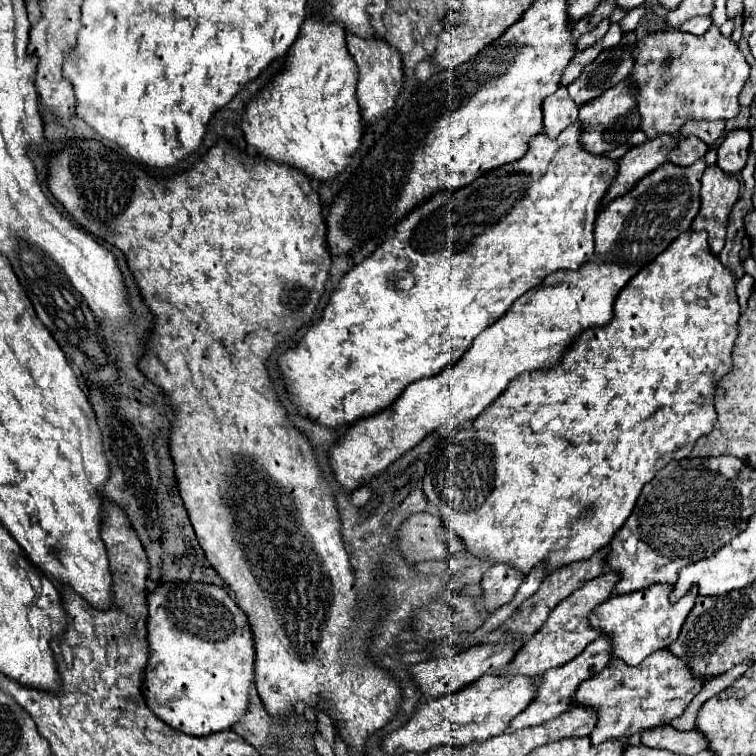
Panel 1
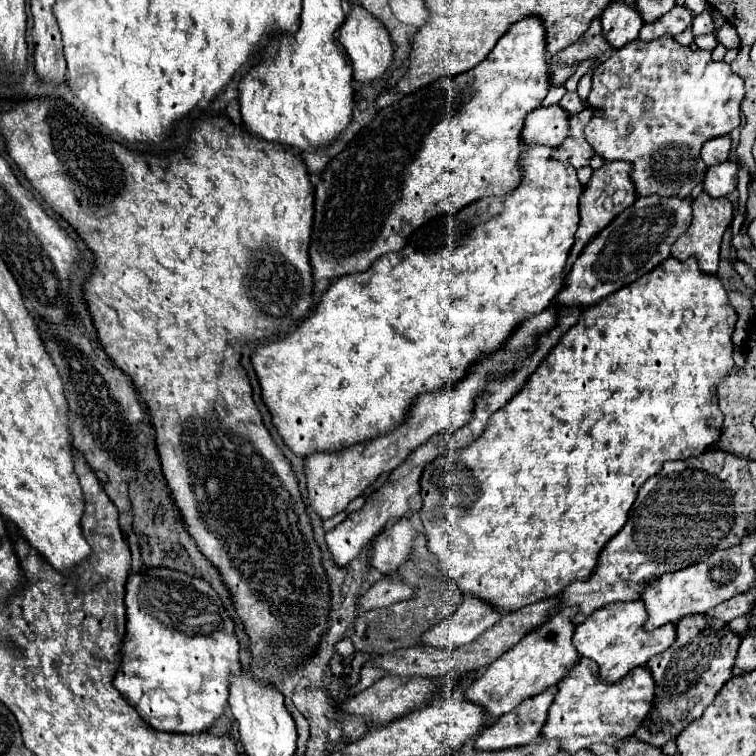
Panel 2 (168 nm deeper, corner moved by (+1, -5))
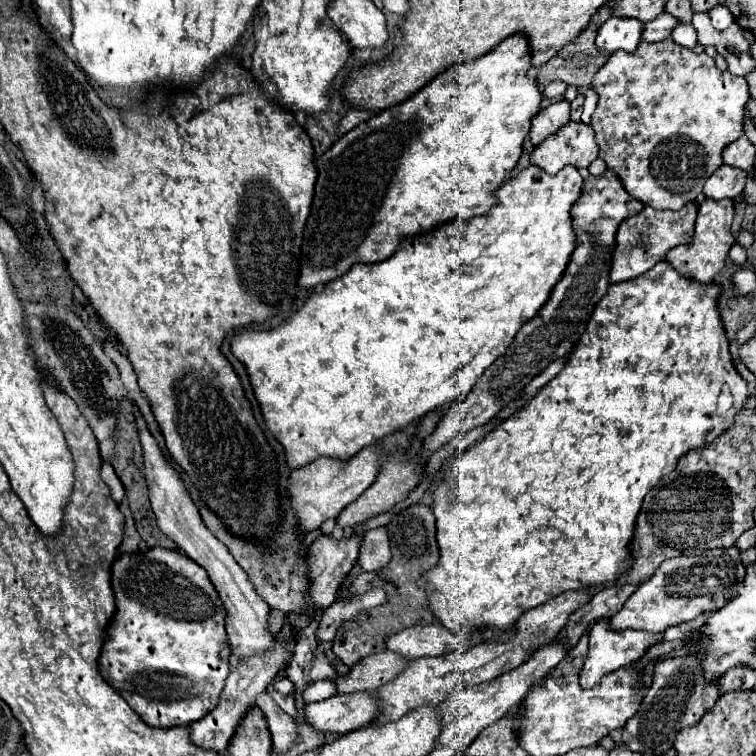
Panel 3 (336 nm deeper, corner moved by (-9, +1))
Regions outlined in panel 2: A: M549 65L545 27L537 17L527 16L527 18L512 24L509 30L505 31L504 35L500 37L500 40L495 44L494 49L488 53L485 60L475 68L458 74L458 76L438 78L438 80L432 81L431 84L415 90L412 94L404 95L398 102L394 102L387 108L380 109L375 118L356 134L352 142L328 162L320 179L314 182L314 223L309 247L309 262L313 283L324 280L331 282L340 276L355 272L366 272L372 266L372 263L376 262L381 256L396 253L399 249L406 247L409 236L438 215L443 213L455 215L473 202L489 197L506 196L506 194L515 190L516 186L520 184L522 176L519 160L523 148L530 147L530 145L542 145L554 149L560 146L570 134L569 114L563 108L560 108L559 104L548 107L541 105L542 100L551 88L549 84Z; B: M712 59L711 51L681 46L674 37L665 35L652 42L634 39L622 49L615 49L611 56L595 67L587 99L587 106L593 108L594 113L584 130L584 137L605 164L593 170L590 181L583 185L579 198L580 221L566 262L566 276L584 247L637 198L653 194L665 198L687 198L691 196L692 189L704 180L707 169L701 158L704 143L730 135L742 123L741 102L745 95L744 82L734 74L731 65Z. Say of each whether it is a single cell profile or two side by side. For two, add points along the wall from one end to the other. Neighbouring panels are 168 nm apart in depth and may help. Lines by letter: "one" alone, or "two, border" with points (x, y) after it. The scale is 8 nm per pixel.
A: two, border (540, 104), (524, 118), (524, 125), (520, 131), (520, 140), (524, 146)
B: two, border (605, 163), (620, 159), (631, 165), (629, 177), (637, 197)

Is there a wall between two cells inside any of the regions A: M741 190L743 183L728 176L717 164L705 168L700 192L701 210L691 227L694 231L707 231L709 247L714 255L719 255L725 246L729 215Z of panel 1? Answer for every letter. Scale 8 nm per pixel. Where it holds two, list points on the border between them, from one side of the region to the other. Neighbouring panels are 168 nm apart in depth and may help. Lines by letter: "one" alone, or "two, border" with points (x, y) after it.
A: one

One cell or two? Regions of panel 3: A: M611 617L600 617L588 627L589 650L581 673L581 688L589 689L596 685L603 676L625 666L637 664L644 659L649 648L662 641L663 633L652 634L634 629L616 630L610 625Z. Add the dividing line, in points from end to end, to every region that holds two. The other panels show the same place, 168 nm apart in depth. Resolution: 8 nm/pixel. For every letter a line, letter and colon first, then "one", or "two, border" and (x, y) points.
A: one

